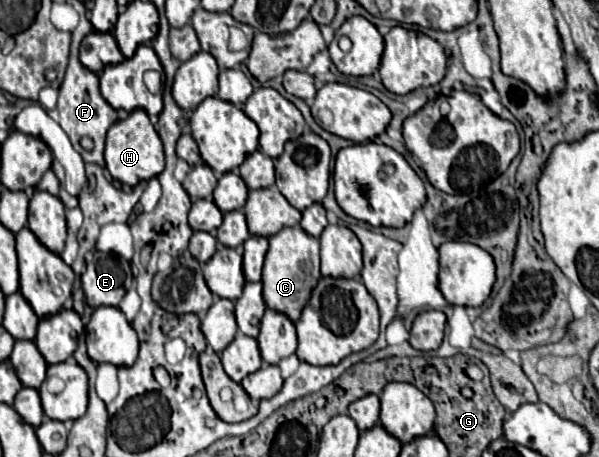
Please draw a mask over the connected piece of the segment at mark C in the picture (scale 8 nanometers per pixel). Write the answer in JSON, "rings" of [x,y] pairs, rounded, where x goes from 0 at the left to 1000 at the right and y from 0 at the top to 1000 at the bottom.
{"rings":[[[501,495],[471,499],[457,516],[447,521],[451,543],[444,551],[444,573],[437,591],[437,626],[441,626],[441,661],[447,674],[474,683],[487,705],[501,696],[504,670],[511,670],[518,652],[518,635],[524,617],[534,608],[534,530],[531,521],[511,512]]]}

